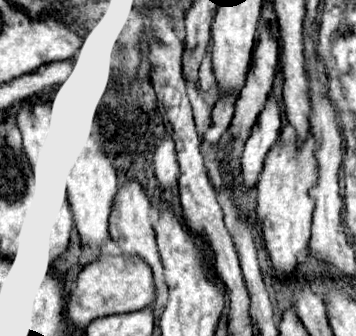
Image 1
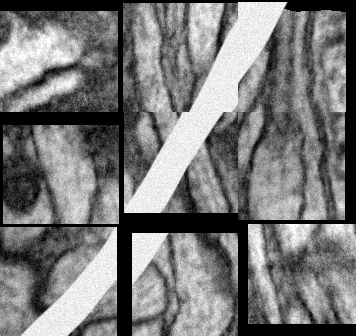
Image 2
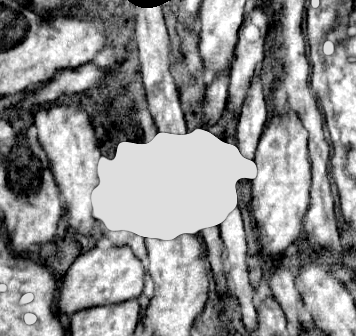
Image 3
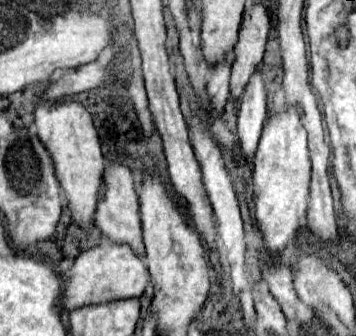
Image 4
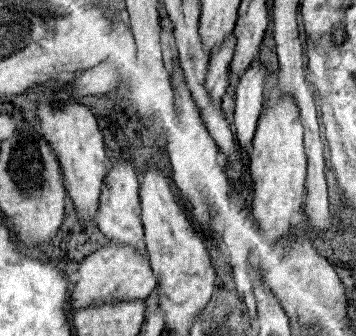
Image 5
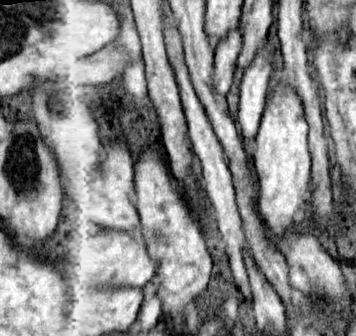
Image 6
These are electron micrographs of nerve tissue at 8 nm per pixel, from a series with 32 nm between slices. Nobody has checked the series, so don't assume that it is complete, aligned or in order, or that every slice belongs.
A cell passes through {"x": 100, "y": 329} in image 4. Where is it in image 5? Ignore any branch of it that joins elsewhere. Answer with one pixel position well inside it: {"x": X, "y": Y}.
{"x": 102, "y": 327}

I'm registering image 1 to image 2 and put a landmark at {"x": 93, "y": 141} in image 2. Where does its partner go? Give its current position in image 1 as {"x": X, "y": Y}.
{"x": 117, "y": 141}

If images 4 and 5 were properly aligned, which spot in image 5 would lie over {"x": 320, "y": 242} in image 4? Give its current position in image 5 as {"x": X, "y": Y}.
{"x": 316, "y": 238}

